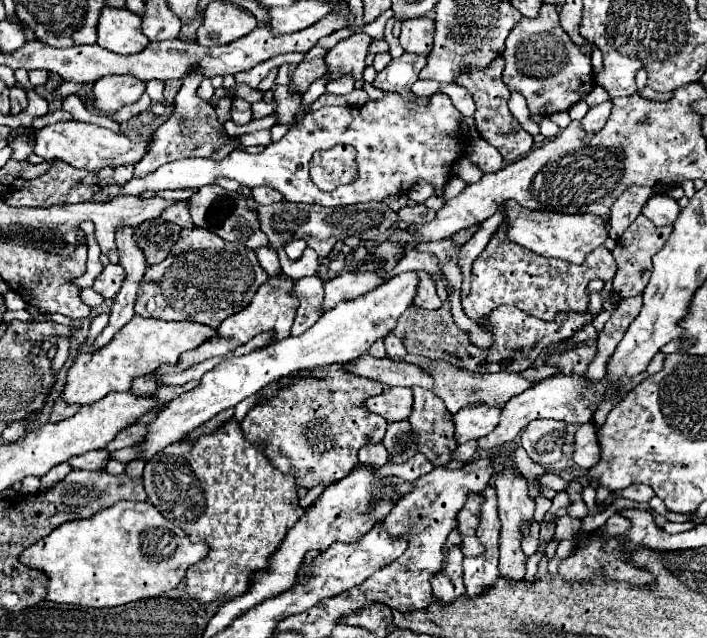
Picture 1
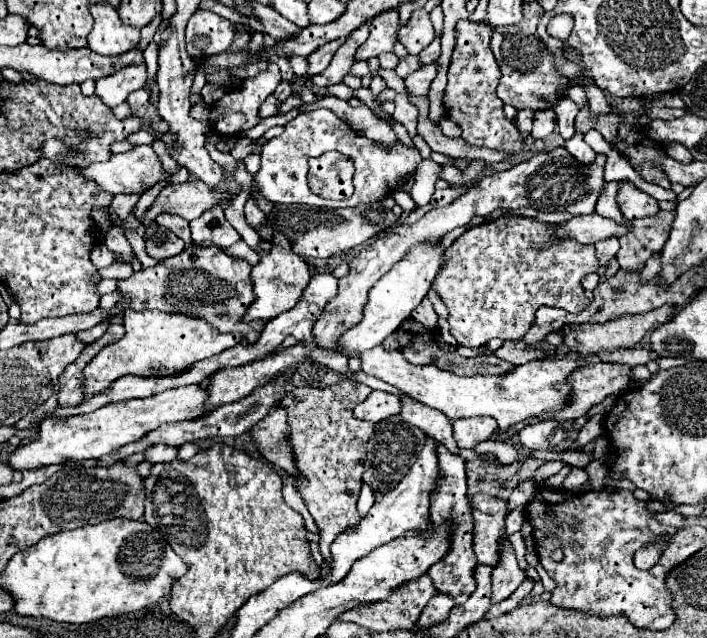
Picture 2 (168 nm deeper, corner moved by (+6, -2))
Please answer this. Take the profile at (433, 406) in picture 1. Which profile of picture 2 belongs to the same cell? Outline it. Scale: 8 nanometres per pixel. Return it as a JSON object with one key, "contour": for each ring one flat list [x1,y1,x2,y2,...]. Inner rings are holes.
{"contour":[[437,445,437,455,439,455,439,467,441,467,441,479,439,487,433,493,431,501,431,521,433,525,443,525,449,523,453,533,451,533,451,549,449,553,435,563,429,569,429,577,433,579,433,585,439,593,445,593,453,597,455,605,463,605,463,601,473,593,475,589,475,577,473,569,477,567,477,557,473,553,473,517,471,517,471,503,467,499,467,485,465,485,465,461,457,455,451,455,443,445]]}

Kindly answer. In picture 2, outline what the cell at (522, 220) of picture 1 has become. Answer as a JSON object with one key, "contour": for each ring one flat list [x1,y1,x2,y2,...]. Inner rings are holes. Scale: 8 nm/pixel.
{"contour":[[597,213,579,215,571,221,557,225,557,237,573,237,579,243,597,243,609,237,623,237,629,233,629,223,615,223,613,219,605,219]]}

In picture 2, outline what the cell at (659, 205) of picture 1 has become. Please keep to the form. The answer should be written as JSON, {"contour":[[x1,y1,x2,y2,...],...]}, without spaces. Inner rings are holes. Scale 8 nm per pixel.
{"contour":[[621,181,617,191,617,205,627,221,659,213,659,203,647,193,639,191,631,181]]}

